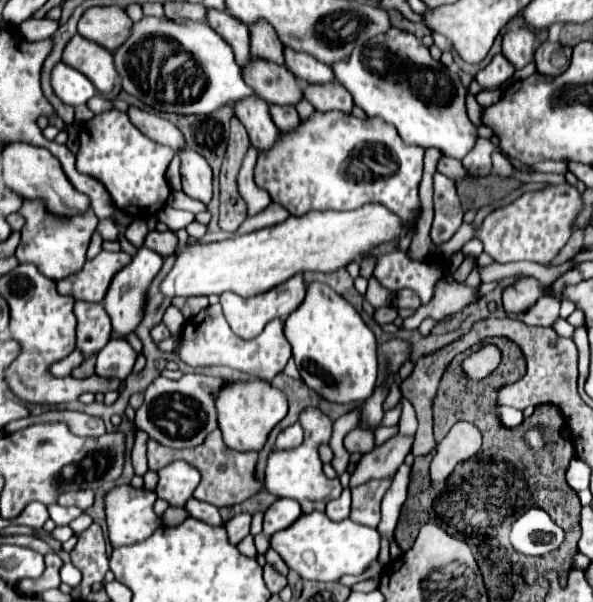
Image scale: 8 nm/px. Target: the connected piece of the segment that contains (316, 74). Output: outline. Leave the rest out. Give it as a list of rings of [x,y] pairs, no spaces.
[[[284,47],[284,65],[288,71],[300,79],[300,83],[328,83],[334,81],[334,73],[330,67],[324,67],[318,59],[312,59],[312,55],[300,55],[298,51],[292,51],[290,47]]]

